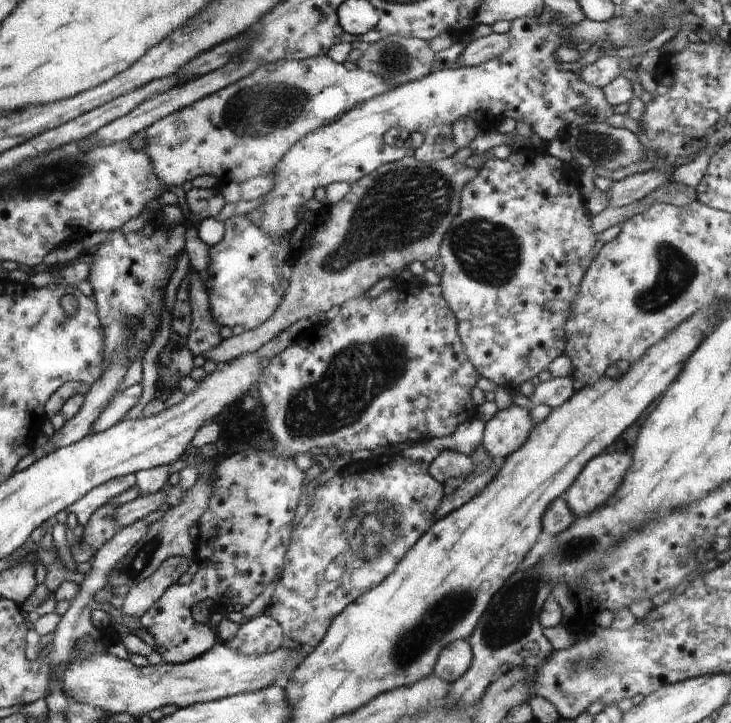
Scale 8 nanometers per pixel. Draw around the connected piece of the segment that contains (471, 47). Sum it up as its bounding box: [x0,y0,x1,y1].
[457,33,510,67]

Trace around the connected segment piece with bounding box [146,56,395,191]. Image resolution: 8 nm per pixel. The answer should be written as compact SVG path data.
M315 56L302 60L285 60L266 63L234 84L214 94L181 108L175 113L151 124L147 130L147 151L152 158L154 172L169 189L179 191L186 180L199 176L214 176L219 183L240 184L257 176L266 176L286 152L306 134L322 128L324 124L338 120L356 104L366 102L392 90L391 80L374 76L359 68L348 70L344 65L330 60L328 56Z

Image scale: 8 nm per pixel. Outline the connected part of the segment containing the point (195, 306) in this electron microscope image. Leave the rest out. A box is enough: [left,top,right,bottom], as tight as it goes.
[187,271,222,356]

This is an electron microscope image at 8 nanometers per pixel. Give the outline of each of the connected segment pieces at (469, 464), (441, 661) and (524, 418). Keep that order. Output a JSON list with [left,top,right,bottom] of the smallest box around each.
[[428,450,475,484],[433,638,473,685],[481,404,533,461]]

